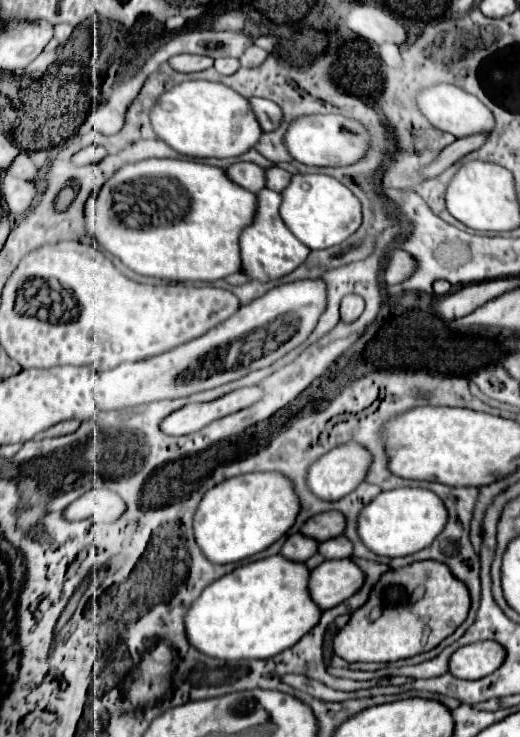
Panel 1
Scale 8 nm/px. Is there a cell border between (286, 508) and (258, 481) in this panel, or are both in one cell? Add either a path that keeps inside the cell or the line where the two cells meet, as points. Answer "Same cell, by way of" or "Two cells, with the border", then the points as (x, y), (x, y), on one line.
Same cell, by way of (270, 496)

